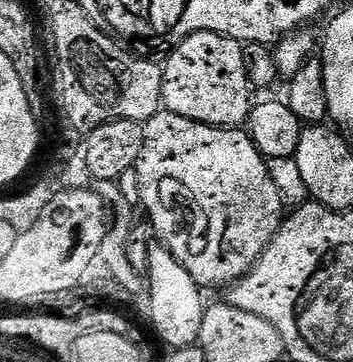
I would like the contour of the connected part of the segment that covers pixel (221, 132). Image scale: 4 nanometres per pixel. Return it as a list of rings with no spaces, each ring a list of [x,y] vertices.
[[[162,112],[154,116],[154,118],[150,118],[148,122],[143,125],[143,148],[139,152],[139,156],[137,157],[137,164],[135,167],[135,175],[137,174],[137,190],[141,193],[141,202],[145,205],[145,210],[149,213],[149,218],[153,221],[153,226],[151,225],[152,233],[158,234],[159,242],[161,245],[165,246],[166,249],[173,254],[174,260],[179,263],[184,269],[187,270],[194,278],[194,280],[198,283],[201,288],[207,288],[207,286],[217,286],[219,284],[223,285],[222,287],[228,287],[230,284],[237,281],[239,278],[244,278],[246,274],[248,274],[249,269],[257,263],[257,257],[264,252],[264,250],[269,246],[269,241],[274,238],[277,234],[277,229],[281,226],[283,221],[283,215],[286,213],[287,206],[283,201],[281,193],[279,192],[279,188],[275,188],[275,180],[271,180],[271,172],[269,171],[269,164],[267,159],[265,159],[262,154],[257,151],[255,148],[255,144],[251,141],[248,136],[248,133],[244,129],[241,128],[226,128],[224,126],[208,126],[207,124],[203,124],[202,122],[196,122],[195,120],[187,120],[183,116],[179,116],[178,114],[171,114],[168,112]]]

